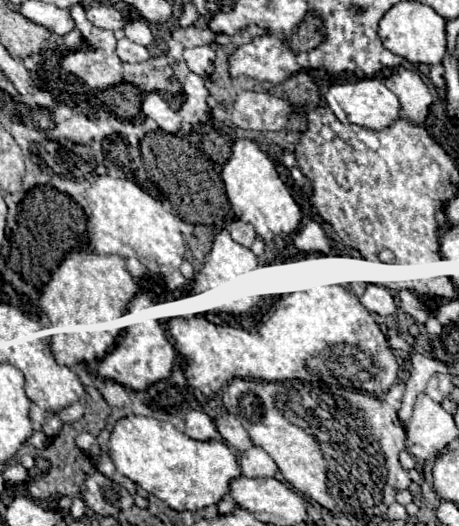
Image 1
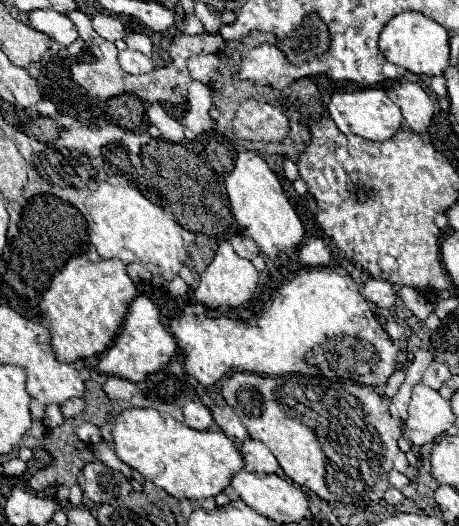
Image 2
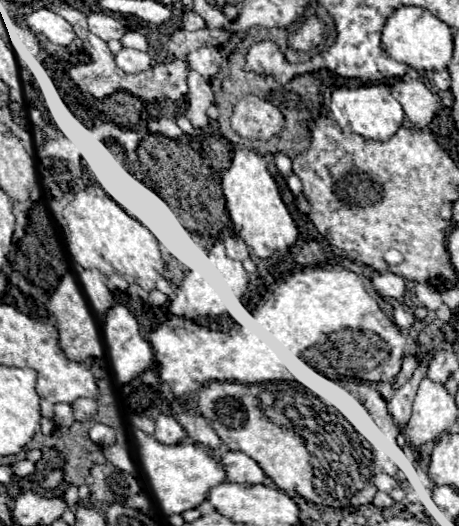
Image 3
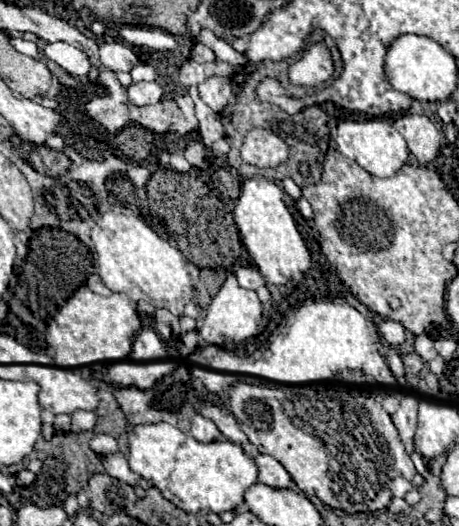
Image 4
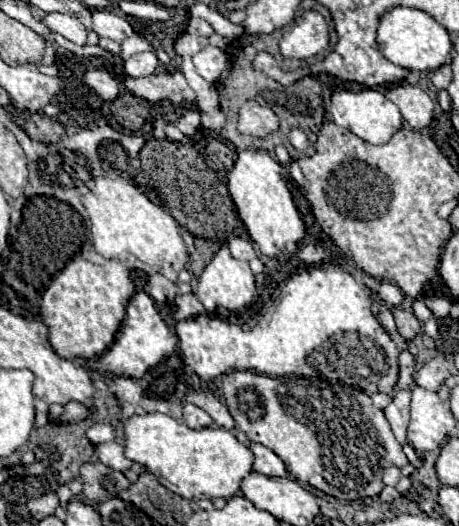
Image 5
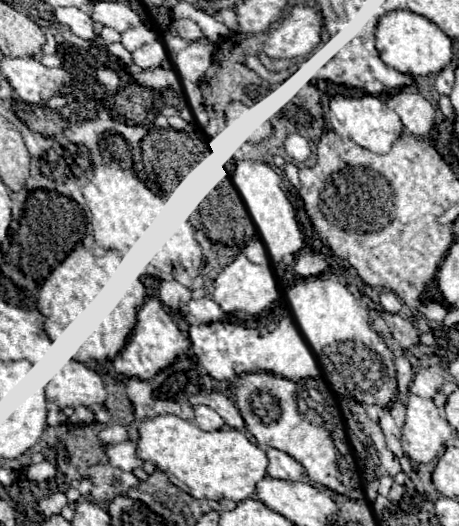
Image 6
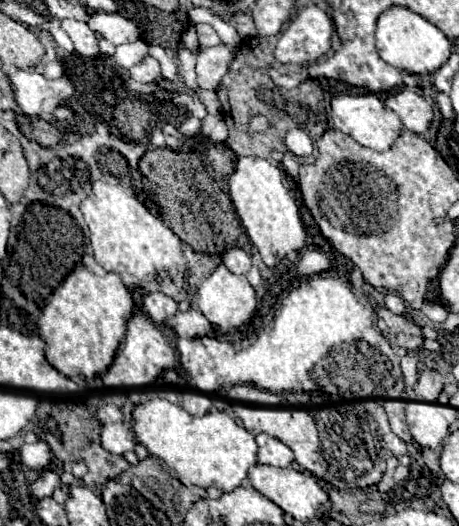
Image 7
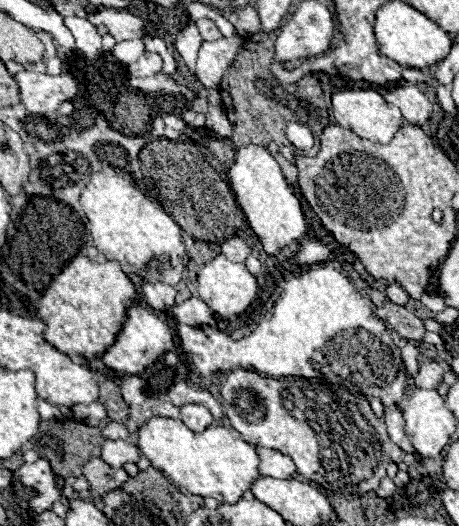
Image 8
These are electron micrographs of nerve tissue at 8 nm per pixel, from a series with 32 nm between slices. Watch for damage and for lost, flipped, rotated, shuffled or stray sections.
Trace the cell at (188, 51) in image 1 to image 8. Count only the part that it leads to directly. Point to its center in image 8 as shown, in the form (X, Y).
(214, 57)

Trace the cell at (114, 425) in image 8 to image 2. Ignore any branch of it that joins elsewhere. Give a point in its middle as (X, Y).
(90, 434)

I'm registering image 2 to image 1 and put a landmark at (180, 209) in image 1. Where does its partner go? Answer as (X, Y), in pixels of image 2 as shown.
(181, 216)

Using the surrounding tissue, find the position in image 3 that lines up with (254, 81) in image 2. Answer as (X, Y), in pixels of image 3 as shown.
(254, 76)

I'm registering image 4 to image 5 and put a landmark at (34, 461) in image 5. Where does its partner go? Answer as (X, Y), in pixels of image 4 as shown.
(42, 470)

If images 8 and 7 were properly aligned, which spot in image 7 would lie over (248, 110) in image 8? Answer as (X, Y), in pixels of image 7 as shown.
(248, 116)

